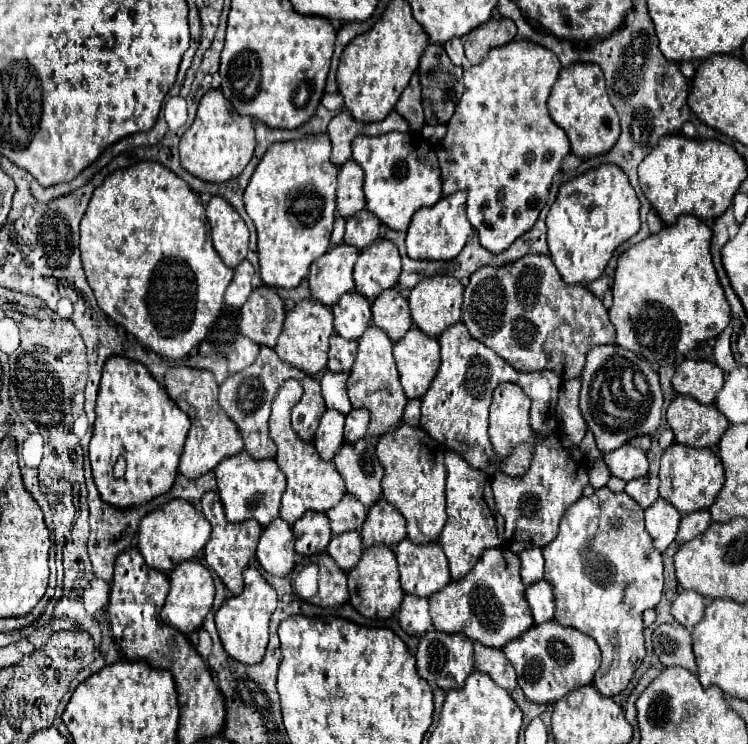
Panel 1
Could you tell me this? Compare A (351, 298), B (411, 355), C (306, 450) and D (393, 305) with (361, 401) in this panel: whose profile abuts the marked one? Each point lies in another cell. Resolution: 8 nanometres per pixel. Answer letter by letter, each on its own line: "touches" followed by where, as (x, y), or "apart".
A: touches (363, 332)
B: touches (398, 372)
C: apart
D: touches (383, 331)

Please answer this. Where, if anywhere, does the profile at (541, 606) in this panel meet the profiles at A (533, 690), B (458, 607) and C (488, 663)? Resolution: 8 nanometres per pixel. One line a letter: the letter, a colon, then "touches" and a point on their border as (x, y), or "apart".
A: touches (544, 623)
B: touches (529, 606)
C: apart

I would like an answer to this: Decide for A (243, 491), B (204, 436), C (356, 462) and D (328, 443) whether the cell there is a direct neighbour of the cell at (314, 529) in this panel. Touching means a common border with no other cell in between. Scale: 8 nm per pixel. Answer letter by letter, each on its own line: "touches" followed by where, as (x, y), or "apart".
A: apart
B: apart
C: apart
D: apart

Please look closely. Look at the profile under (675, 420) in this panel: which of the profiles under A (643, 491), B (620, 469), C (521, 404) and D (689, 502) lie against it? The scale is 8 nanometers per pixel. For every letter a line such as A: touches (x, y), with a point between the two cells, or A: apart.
A: apart
B: apart
C: apart
D: touches (693, 447)

